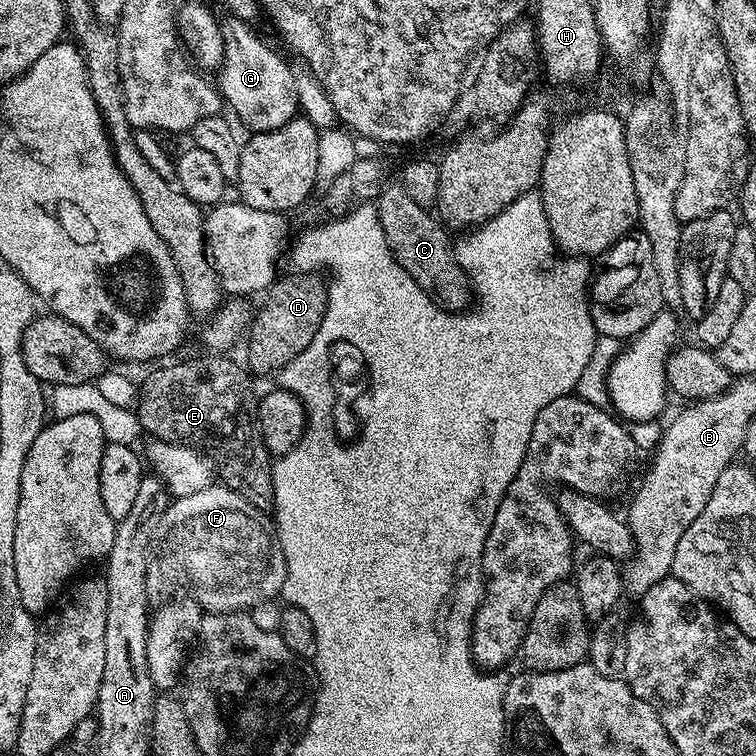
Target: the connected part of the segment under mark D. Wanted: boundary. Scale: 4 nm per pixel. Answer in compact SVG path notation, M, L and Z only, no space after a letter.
M281 275L279 279L273 283L272 287L267 289L266 295L263 297L263 299L265 298L264 305L258 308L258 311L255 313L254 319L250 325L250 331L246 336L246 344L248 340L248 362L246 361L246 364L257 377L259 377L258 375L268 376L271 372L272 375L279 373L280 369L285 368L294 358L298 358L298 354L302 354L302 350L306 350L306 346L310 346L310 342L314 342L314 334L318 334L318 326L322 322L324 311L328 305L328 290L325 281L320 281L316 276L283 276L284 275Z

